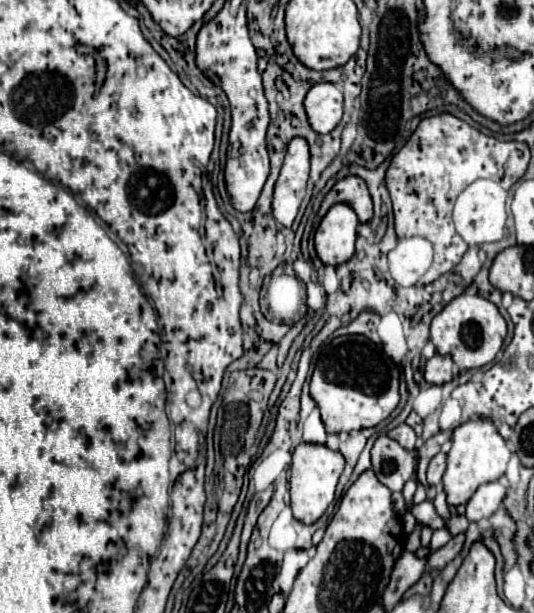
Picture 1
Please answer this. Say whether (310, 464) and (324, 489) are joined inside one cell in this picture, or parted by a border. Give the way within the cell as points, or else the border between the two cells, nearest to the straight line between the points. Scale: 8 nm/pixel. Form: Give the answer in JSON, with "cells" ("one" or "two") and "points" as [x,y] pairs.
{"cells":"one","points":[[312,478]]}

